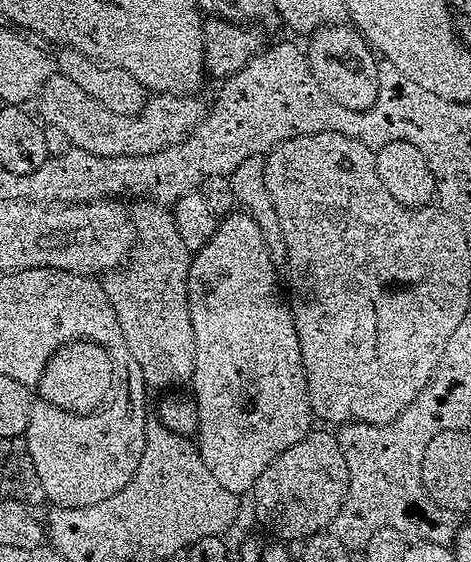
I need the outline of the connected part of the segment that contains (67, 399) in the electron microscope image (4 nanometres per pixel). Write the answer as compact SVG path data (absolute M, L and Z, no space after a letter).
M85 339L66 342L44 366L43 376L35 387L38 399L75 415L96 413L105 403L117 376L112 356L101 345Z

